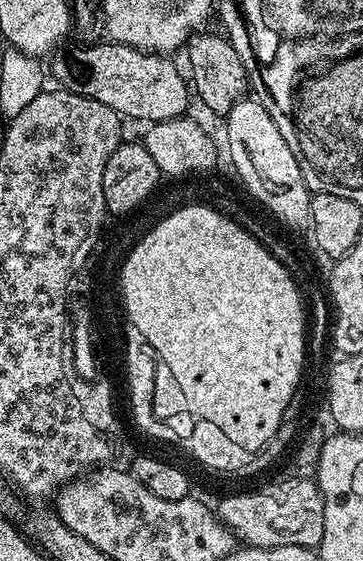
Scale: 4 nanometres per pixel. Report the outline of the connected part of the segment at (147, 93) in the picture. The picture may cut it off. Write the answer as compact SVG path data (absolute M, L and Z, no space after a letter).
M117 41L97 47L97 56L91 60L93 73L76 84L76 91L111 106L118 115L144 122L175 120L186 115L191 100L191 88L186 77L172 64L170 57L156 52L144 52Z

